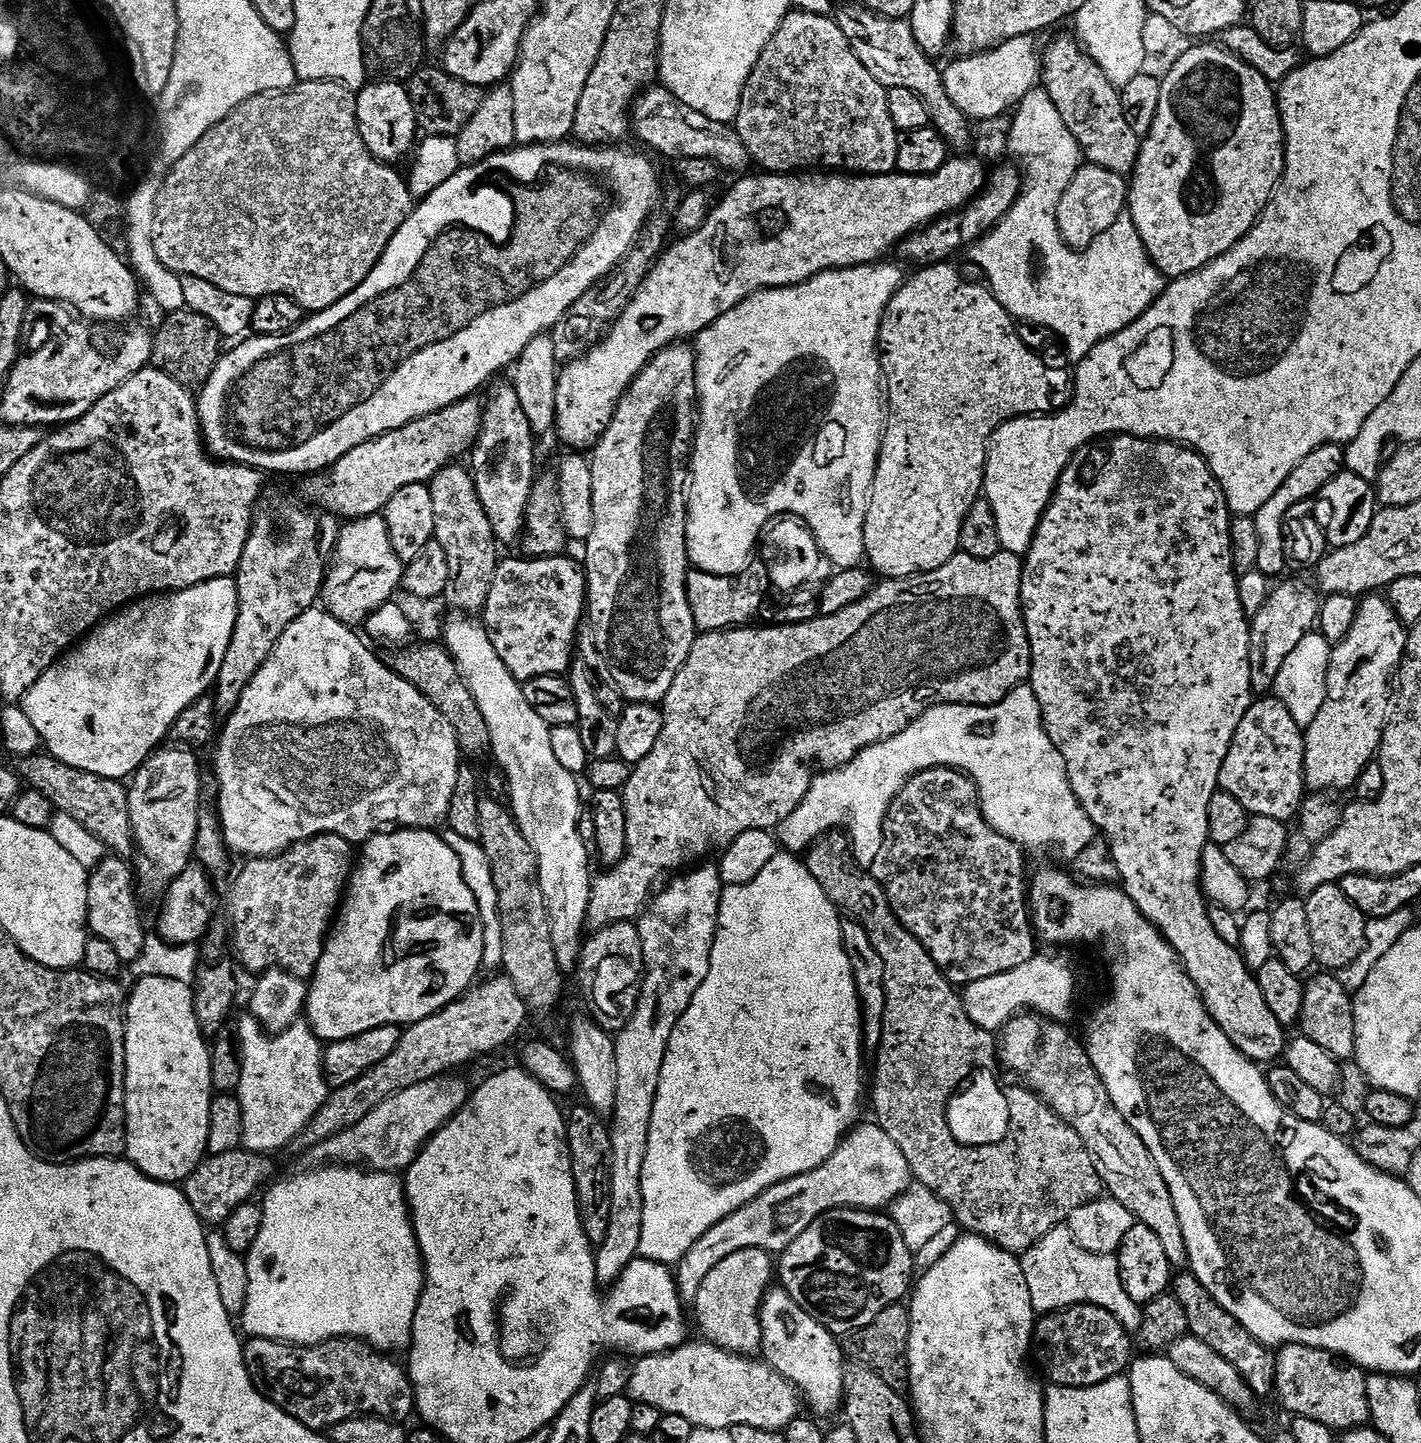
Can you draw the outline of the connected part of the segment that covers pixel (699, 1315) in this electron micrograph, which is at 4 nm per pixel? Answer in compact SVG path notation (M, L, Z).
M738 1250L738 1254L730 1254L723 1262L718 1262L710 1274L706 1274L706 1282L702 1282L702 1290L698 1290L698 1298L694 1301L696 1320L704 1331L703 1339L722 1350L732 1352L735 1356L755 1357L762 1349L762 1328L760 1326L760 1307L768 1289L774 1284L774 1260L762 1250Z

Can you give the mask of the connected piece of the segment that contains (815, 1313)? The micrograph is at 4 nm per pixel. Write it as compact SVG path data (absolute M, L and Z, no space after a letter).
M836 1208L832 1212L822 1214L790 1246L778 1256L779 1283L826 1330L833 1334L851 1334L870 1326L886 1306L901 1303L914 1287L914 1252L903 1241L898 1226L891 1215L880 1210L863 1208Z

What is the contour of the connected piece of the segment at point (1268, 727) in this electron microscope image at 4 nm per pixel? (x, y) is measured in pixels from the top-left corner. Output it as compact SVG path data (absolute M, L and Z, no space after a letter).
M1275 698L1257 699L1246 714L1246 718L1242 718L1242 722L1234 734L1234 742L1226 754L1226 762L1222 762L1220 788L1226 794L1238 798L1238 802L1242 802L1244 809L1252 816L1265 816L1285 822L1297 819L1300 806L1306 799L1304 732L1298 726L1298 722L1294 722L1294 718L1290 718L1290 710L1286 710L1286 706L1282 706L1280 700Z

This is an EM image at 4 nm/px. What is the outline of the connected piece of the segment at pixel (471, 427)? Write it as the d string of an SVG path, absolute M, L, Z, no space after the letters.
M476 398L459 400L398 430L382 434L370 442L362 442L362 446L354 446L350 454L332 465L327 474L305 479L308 480L304 484L304 492L309 496L307 499L317 509L345 521L364 520L383 513L398 490L415 484L428 484L438 470L459 461L459 456L467 457L476 447L483 417L484 404L481 401L476 401Z

